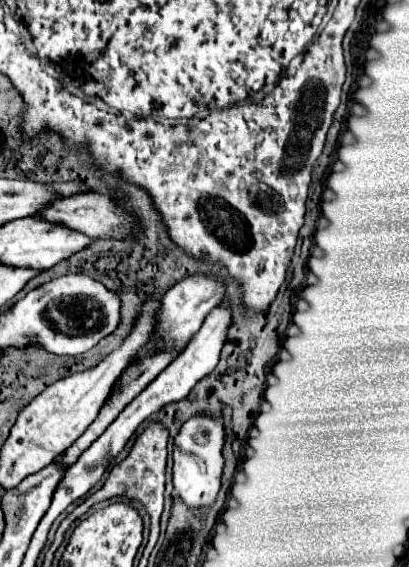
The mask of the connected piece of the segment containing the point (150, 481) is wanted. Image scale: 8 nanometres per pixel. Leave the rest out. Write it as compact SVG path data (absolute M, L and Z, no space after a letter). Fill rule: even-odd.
M155 421L155 423L149 423L143 433L135 439L129 455L125 461L113 465L107 481L103 483L103 487L99 491L95 491L93 495L89 495L75 511L71 511L65 521L59 525L57 529L57 539L63 537L63 533L67 531L67 527L77 519L81 517L91 505L99 503L99 501L105 501L105 499L113 499L113 497L119 497L119 495L125 495L129 499L139 499L149 517L151 517L151 539L155 539L159 535L159 517L161 517L161 511L163 511L163 493L165 493L165 463L167 463L167 439L169 439L169 431L167 427L161 423L161 421Z

